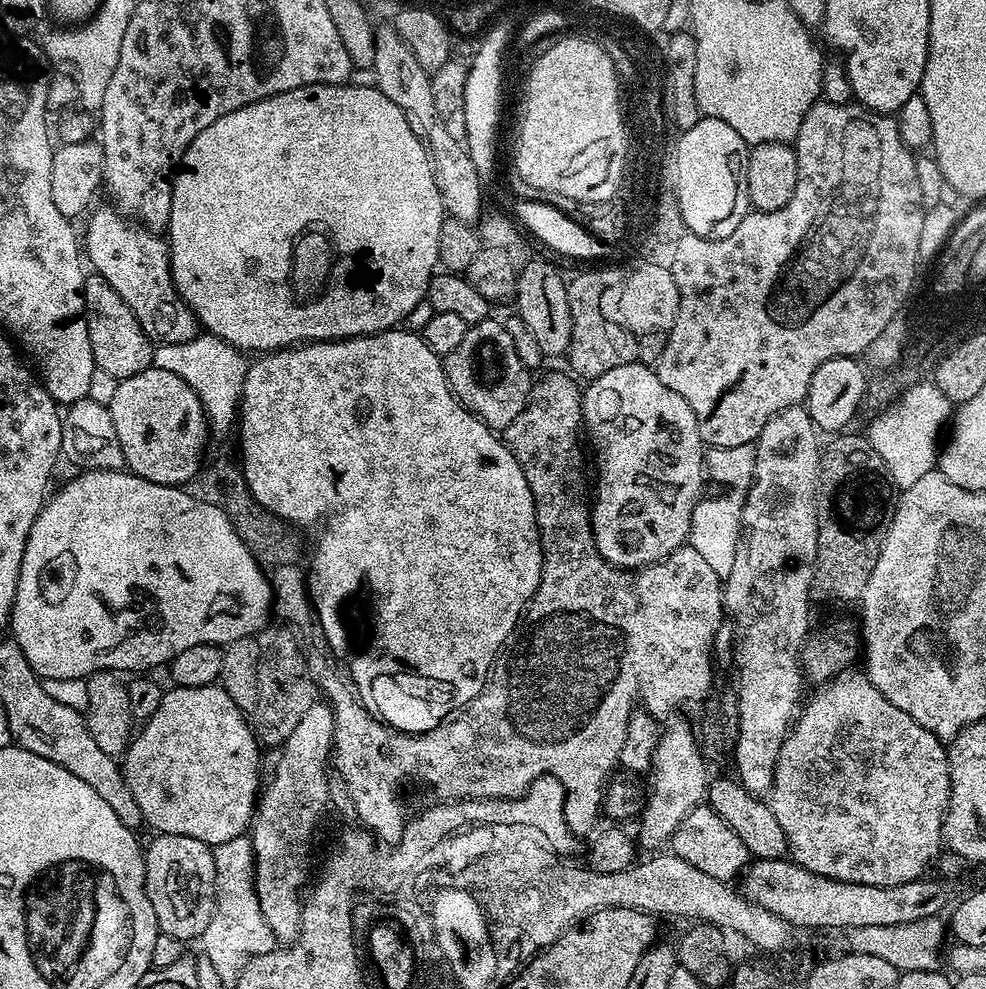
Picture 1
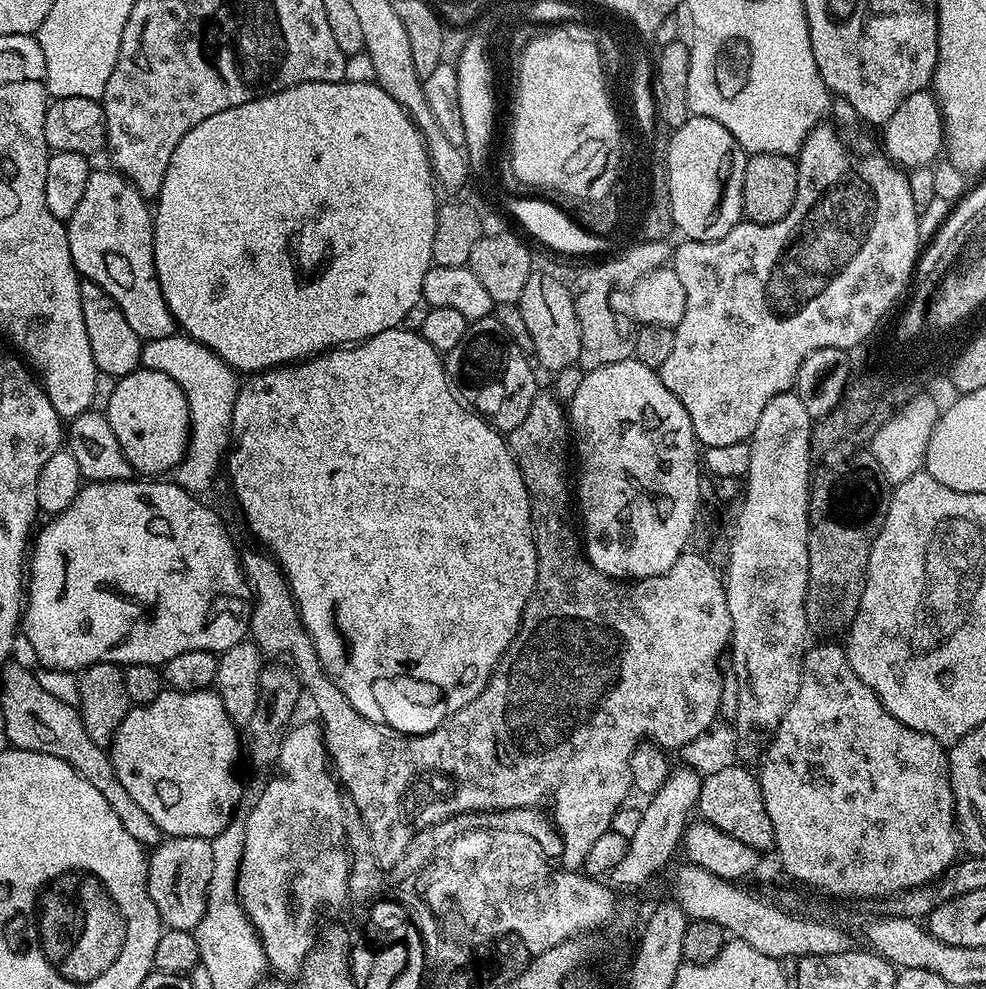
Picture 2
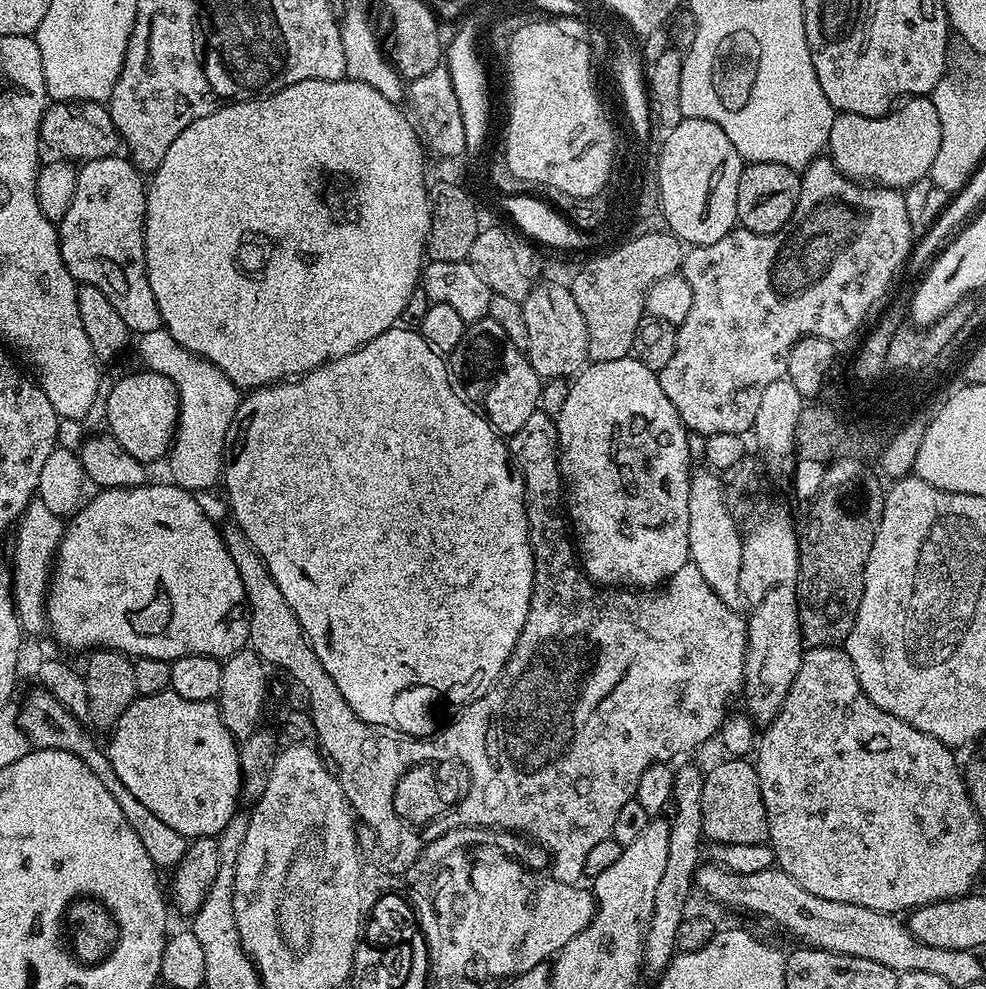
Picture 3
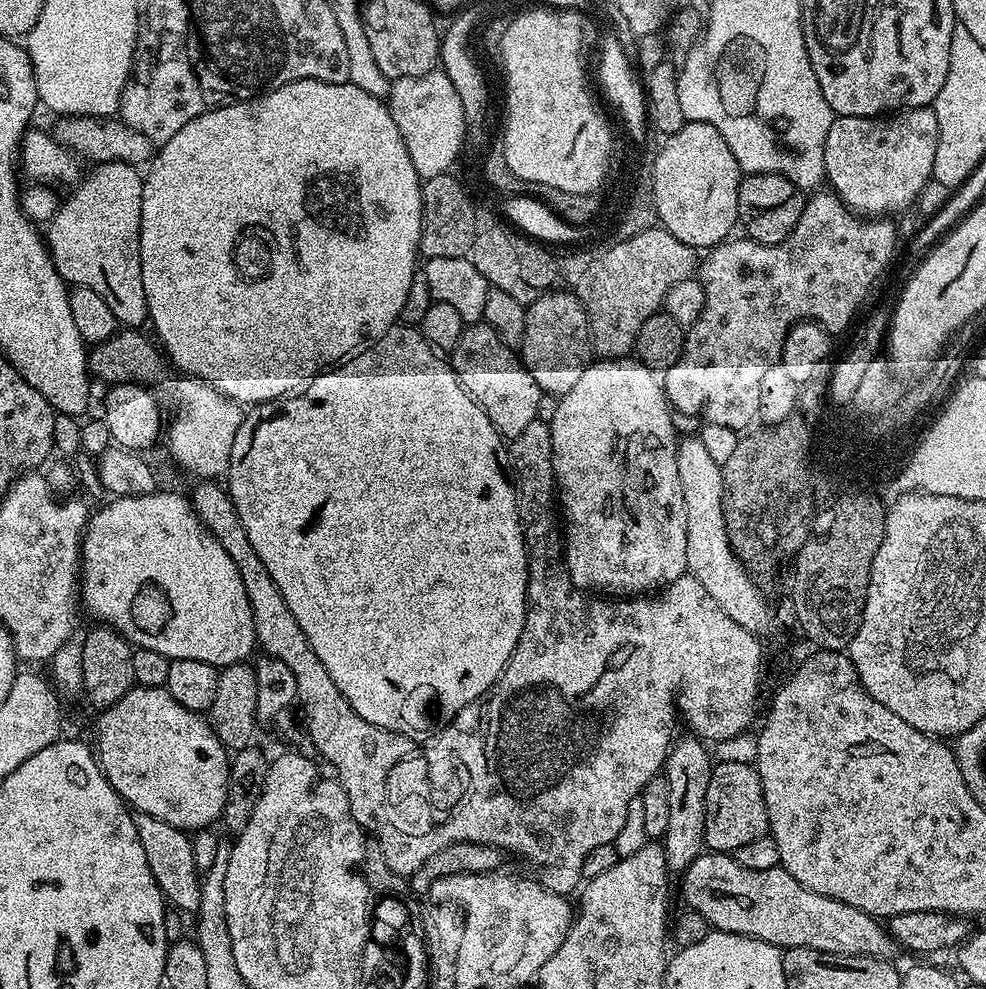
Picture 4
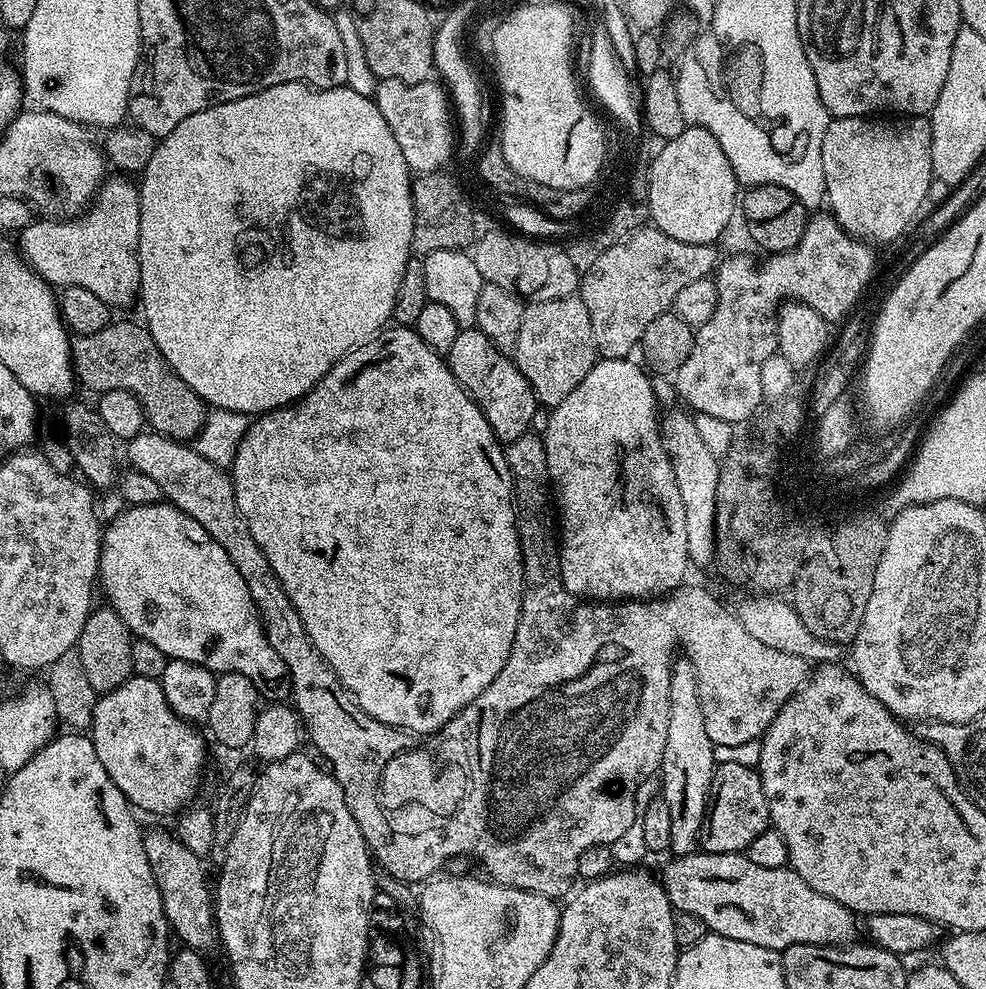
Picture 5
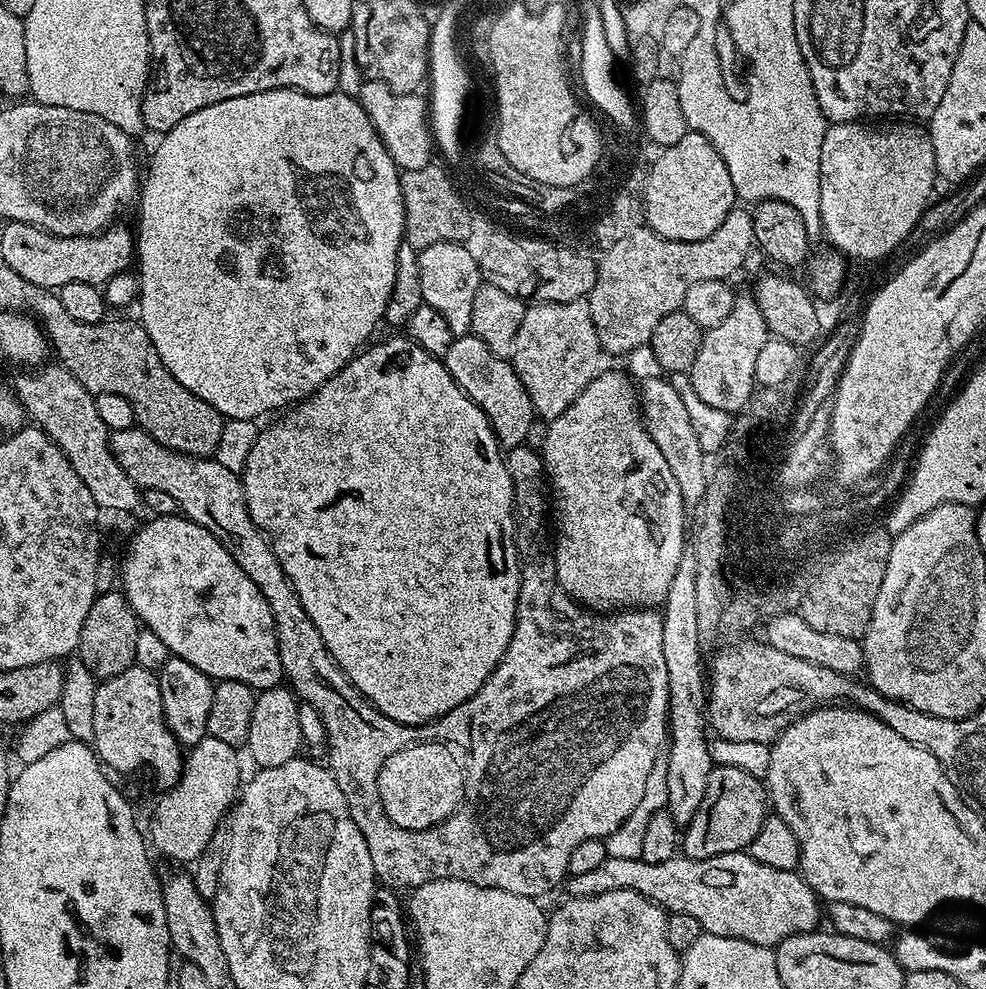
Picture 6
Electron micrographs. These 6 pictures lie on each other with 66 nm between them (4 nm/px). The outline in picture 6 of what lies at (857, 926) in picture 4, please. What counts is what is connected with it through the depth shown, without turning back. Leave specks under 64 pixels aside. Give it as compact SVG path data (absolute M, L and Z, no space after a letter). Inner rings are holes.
M747 850L718 854L714 858L705 860L695 860L689 856L677 854L666 862L607 857L602 862L602 866L597 866L595 870L577 876L568 876L567 888L569 897L597 896L606 890L634 890L645 896L647 900L660 905L665 913L690 914L709 936L738 938L746 942L754 942L763 948L775 949L776 945L786 937L817 931L822 924L822 901L816 891L805 882L799 871L774 870L774 866L766 866L766 862L755 860Z

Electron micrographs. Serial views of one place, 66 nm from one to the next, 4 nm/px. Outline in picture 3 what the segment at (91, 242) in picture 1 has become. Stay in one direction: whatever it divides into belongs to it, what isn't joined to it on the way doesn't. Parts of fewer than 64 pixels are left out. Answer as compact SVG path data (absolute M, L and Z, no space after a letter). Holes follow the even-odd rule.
M113 154L94 158L79 165L74 202L70 202L70 210L66 210L66 214L58 222L60 253L62 262L66 262L66 270L70 270L73 278L80 284L98 286L98 290L102 290L102 294L110 298L110 306L118 310L122 322L126 322L129 333L139 334L161 327L160 311L154 290L150 290L144 257L144 215L148 197L146 180L131 159L121 156Z

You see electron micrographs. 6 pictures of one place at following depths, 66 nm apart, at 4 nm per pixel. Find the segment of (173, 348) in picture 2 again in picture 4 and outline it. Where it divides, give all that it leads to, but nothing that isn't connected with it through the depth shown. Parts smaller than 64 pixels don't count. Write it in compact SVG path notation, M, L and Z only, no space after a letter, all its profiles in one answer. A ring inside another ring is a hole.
M184 376L176 384L180 394L180 410L172 425L167 425L166 440L172 456L188 472L212 482L217 478L227 477L230 450L234 446L234 434L238 434L238 426L242 426L245 409L226 398L214 386L195 376Z

